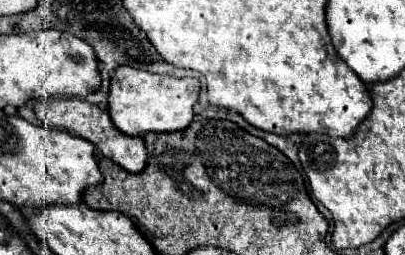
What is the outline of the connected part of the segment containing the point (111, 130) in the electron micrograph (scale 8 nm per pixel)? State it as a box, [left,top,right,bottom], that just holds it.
[36,98,146,172]

